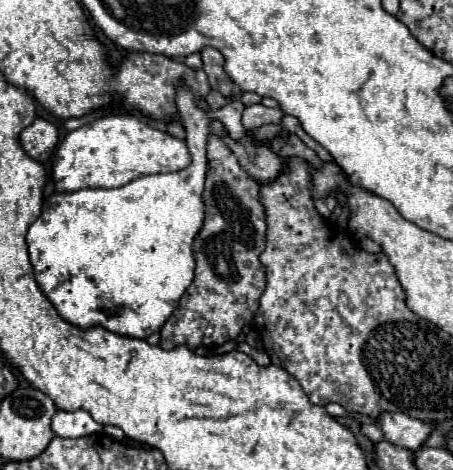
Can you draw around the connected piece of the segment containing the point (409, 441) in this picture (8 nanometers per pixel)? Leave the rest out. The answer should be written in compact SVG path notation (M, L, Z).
M383 413L379 417L379 425L387 441L411 451L417 451L433 431L429 423L421 419L413 419L405 413Z

